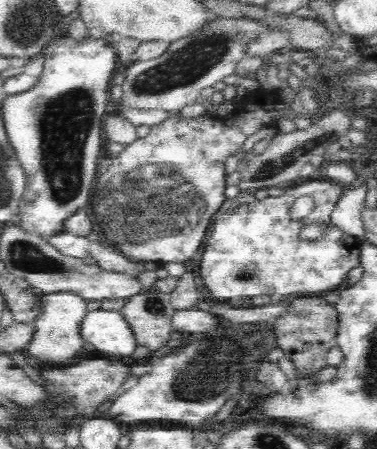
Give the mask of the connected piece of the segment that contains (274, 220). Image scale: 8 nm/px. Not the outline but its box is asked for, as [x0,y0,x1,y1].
[200,182,361,304]

